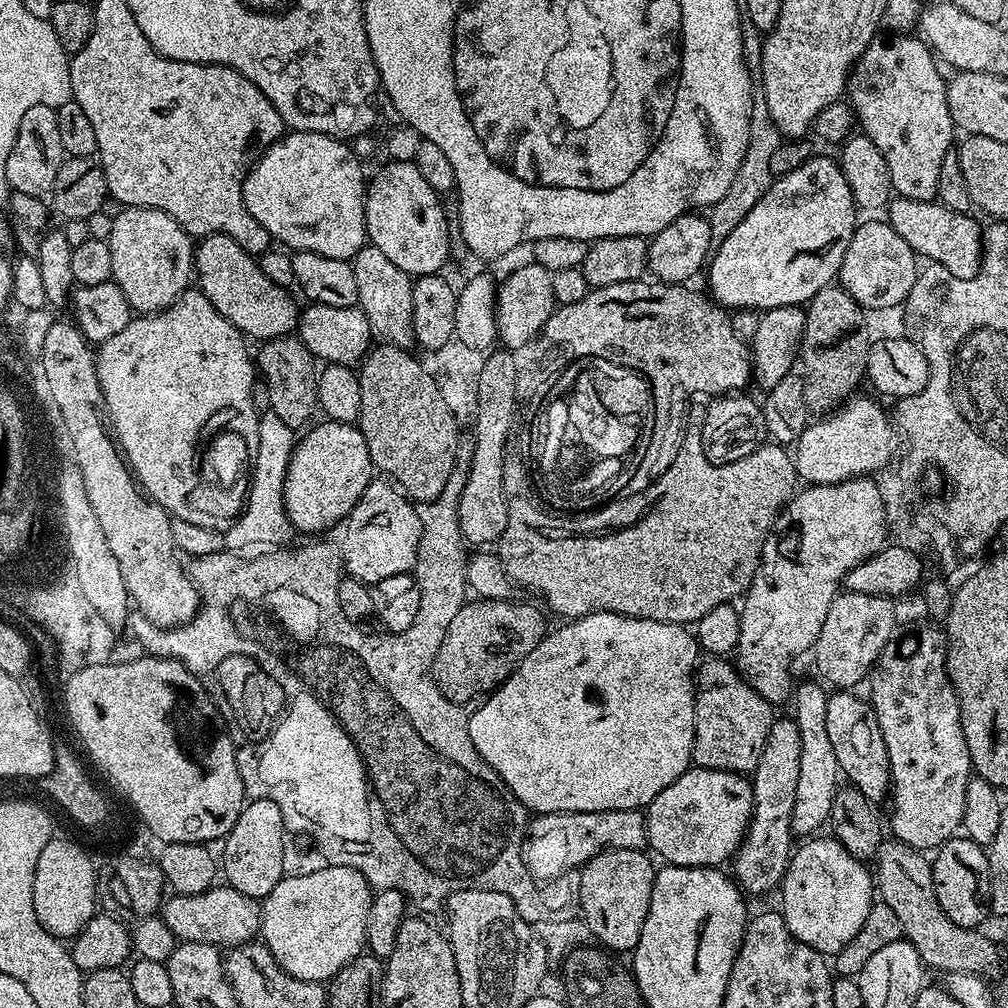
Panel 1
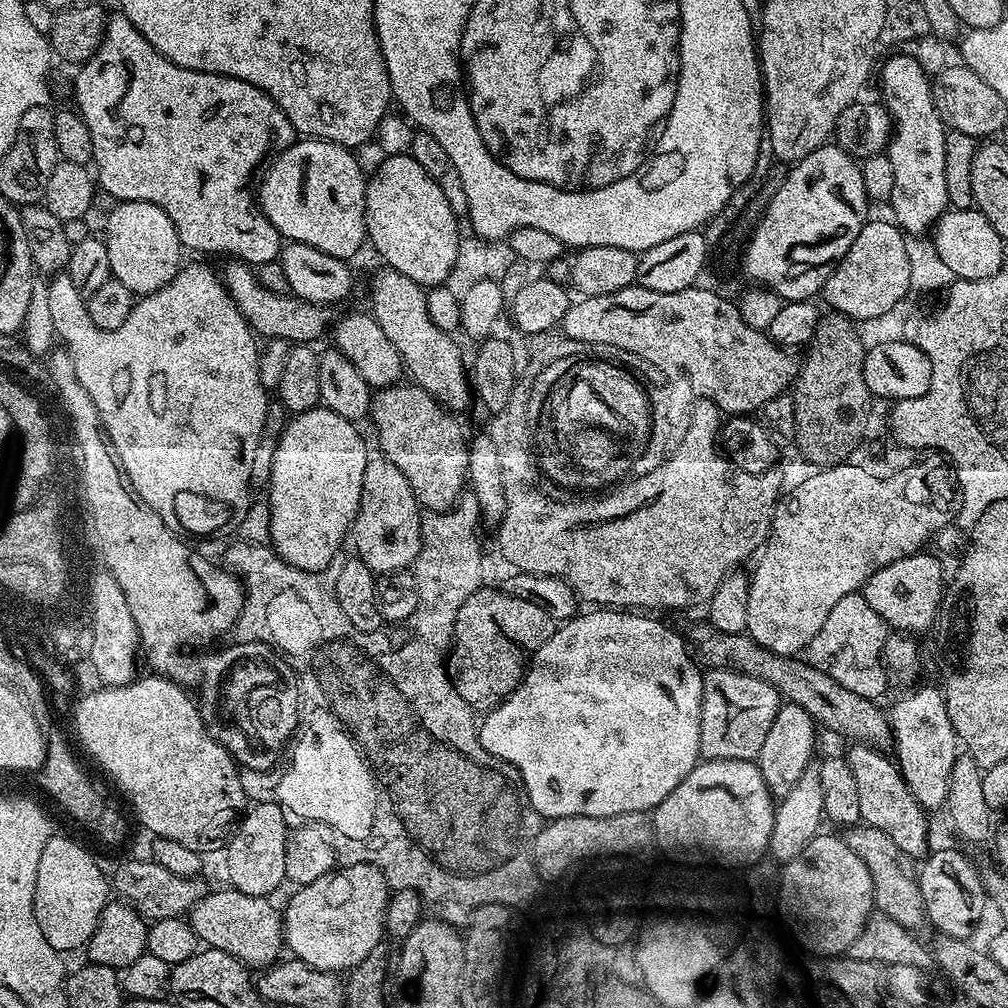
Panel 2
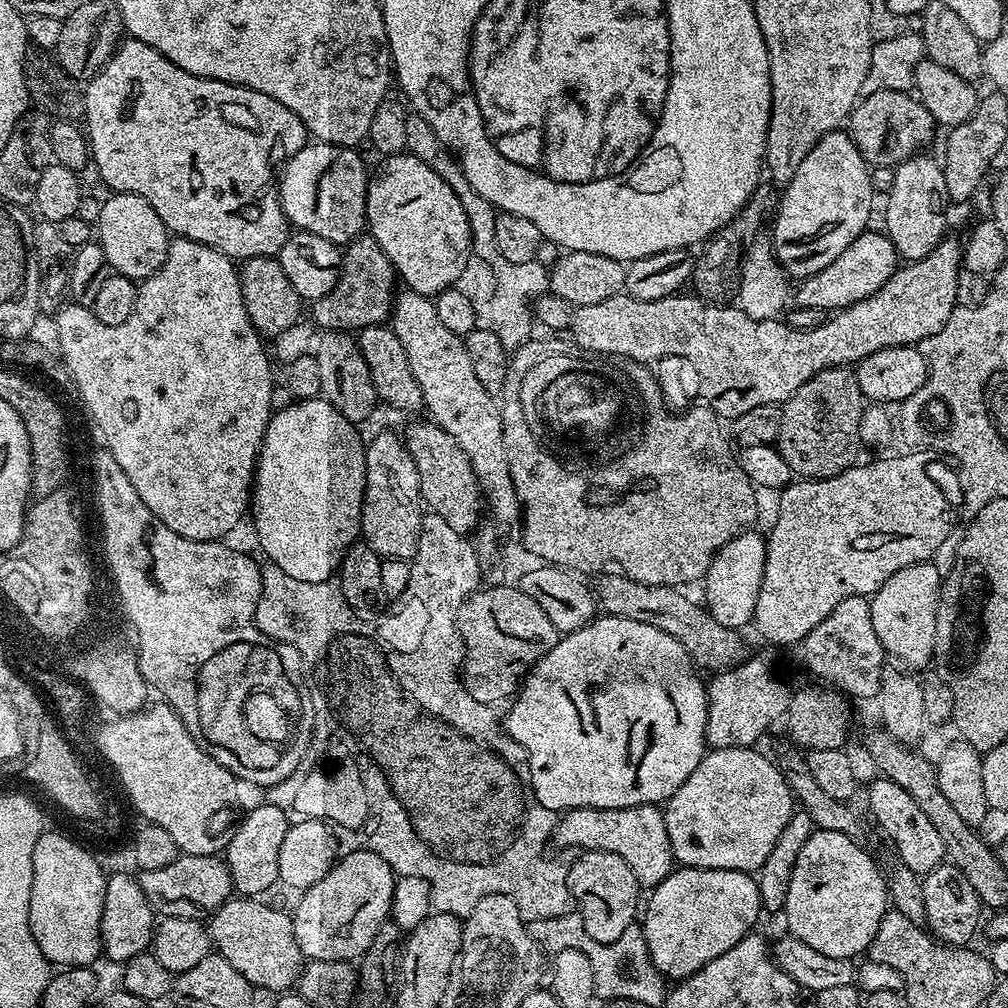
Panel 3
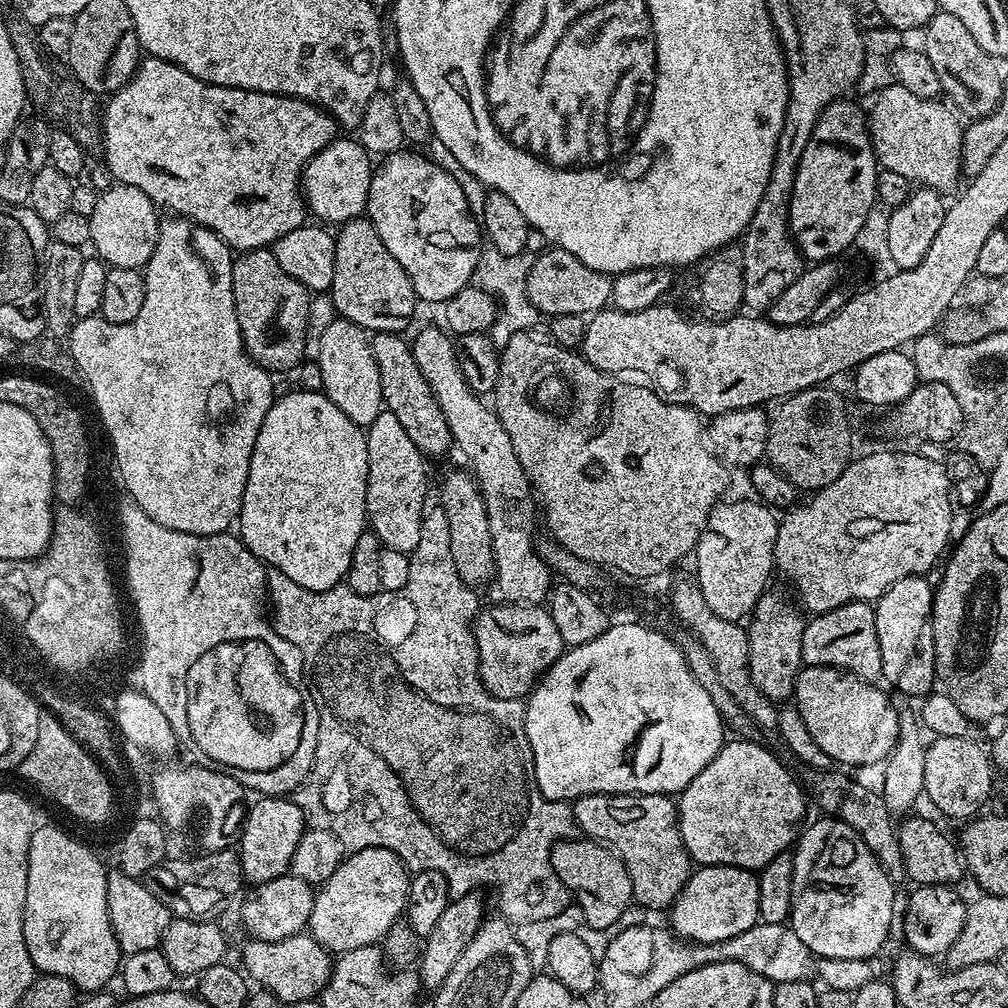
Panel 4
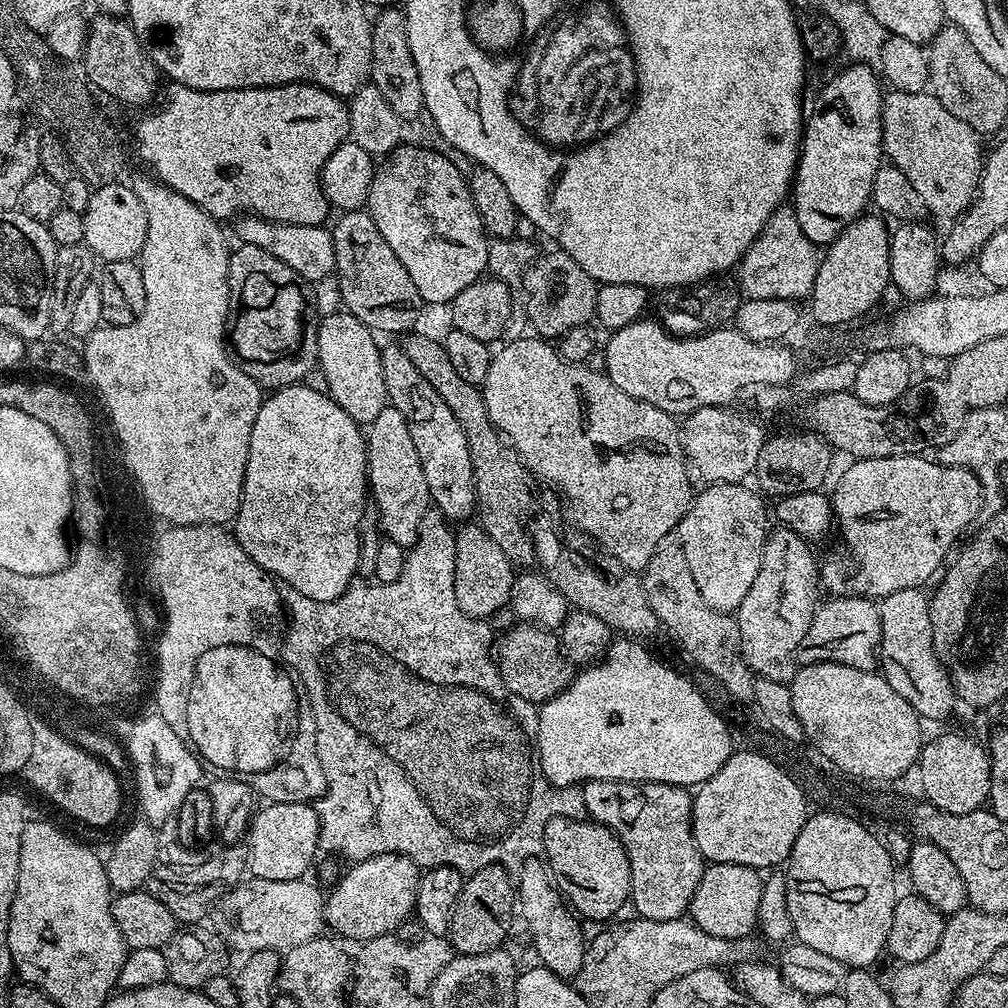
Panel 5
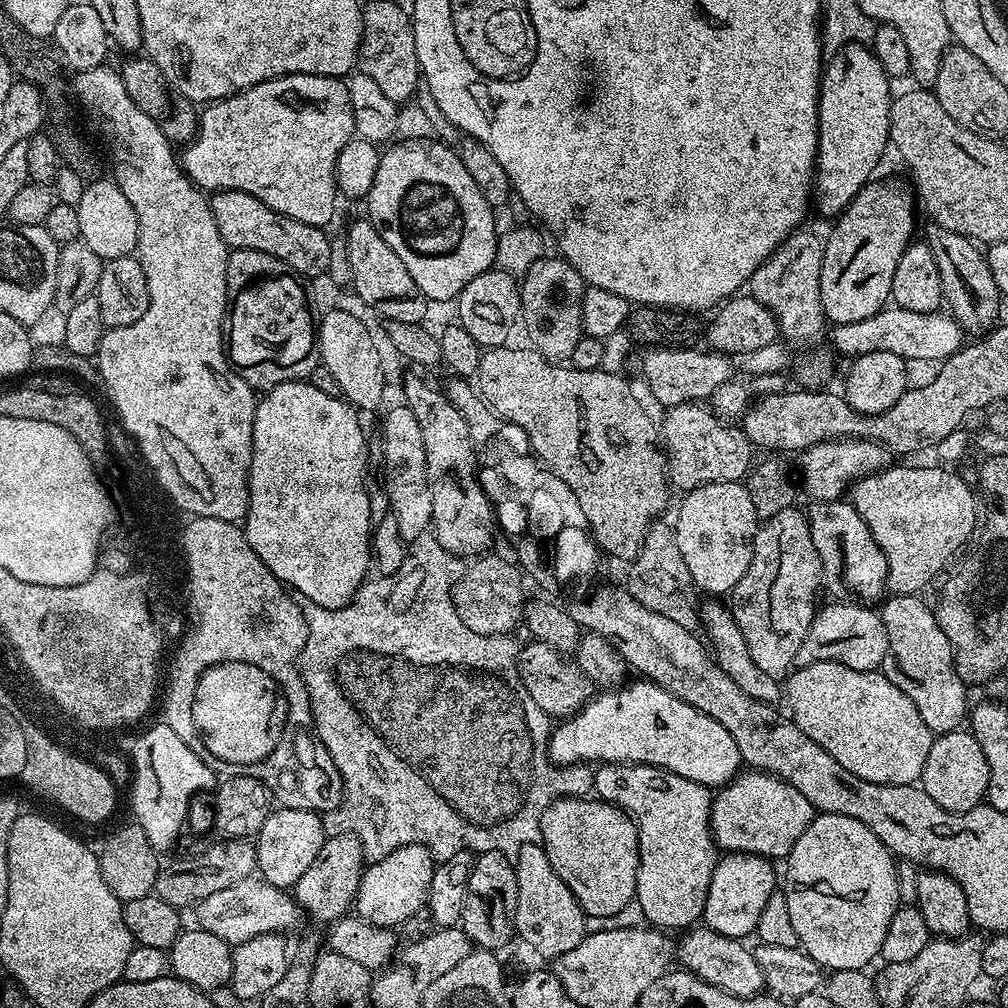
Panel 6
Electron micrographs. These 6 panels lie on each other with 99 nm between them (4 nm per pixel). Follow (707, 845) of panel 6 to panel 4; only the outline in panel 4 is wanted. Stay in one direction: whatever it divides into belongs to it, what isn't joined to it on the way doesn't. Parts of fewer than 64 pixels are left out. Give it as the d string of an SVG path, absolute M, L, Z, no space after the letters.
M586 794L571 801L577 829L619 856L632 883L632 898L644 908L671 909L694 871L694 861L682 842L678 804L668 794Z

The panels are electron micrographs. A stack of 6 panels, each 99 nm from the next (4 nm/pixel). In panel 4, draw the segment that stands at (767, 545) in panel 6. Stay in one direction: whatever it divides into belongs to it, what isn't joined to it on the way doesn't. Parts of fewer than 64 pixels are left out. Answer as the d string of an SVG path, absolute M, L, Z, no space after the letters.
M765 594L752 611L748 634L748 673L752 675L752 685L767 700L788 702L793 699L796 679L804 664L802 658L802 634L806 623L801 609L795 603L787 604L780 596Z

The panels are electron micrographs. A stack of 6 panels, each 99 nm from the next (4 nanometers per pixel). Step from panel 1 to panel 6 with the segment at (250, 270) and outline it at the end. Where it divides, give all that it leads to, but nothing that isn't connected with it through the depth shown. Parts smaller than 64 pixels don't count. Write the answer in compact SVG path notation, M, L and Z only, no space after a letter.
M367 218L356 220L348 228L348 233L342 236L346 246L346 258L352 267L351 291L373 307L383 319L394 319L399 322L421 323L430 308L429 301L424 299L422 290L414 286L414 278L410 278L410 270L402 263L402 258L390 250L386 238L378 234L378 230Z

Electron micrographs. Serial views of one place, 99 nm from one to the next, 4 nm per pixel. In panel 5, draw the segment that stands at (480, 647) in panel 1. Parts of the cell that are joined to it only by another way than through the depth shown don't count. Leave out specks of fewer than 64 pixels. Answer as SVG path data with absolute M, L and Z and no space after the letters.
M520 622L515 626L517 628L509 627L503 633L505 636L495 641L496 668L502 674L502 682L506 682L511 692L518 694L518 698L539 706L566 690L566 686L572 682L574 668L565 656L564 649L560 647L555 631L527 622Z

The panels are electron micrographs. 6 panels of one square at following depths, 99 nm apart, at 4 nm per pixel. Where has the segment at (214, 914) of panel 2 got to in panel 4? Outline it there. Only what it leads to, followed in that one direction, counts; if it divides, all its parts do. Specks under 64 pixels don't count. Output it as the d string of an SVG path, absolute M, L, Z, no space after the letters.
M289 934L281 940L249 939L244 948L242 968L253 981L257 980L263 991L274 994L281 1005L290 1006L294 1002L315 1000L332 973L333 953L323 948L311 934Z

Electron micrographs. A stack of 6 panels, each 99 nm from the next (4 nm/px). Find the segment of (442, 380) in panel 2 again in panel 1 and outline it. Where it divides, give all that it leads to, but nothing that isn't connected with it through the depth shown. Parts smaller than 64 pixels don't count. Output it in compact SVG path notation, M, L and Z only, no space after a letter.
M365 246L350 261L354 270L354 279L358 285L359 307L366 314L373 333L381 341L399 348L411 349L416 335L412 329L412 285L413 277L398 270L382 250Z

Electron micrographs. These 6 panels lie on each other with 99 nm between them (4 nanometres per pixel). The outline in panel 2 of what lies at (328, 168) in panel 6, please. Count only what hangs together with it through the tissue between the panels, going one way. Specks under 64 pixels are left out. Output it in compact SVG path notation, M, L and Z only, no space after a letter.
M119 10L113 11L104 21L104 37L98 46L96 53L82 65L79 65L76 76L76 104L75 107L80 113L80 117L90 126L90 138L94 138L94 176L99 187L104 188L113 196L113 201L123 202L125 200L141 200L150 202L158 206L174 222L174 230L178 230L178 238L185 249L192 252L225 252L225 257L235 258L249 266L259 266L261 264L273 263L279 257L282 247L282 237L266 218L266 214L260 209L257 193L254 191L254 180L252 175L256 171L259 173L262 166L269 163L273 154L285 152L287 148L297 139L298 133L292 127L290 118L282 114L282 110L266 95L262 90L250 86L250 82L242 82L238 78L229 76L219 76L209 72L199 72L178 66L170 62L146 38L142 38L139 30L126 18L126 14Z

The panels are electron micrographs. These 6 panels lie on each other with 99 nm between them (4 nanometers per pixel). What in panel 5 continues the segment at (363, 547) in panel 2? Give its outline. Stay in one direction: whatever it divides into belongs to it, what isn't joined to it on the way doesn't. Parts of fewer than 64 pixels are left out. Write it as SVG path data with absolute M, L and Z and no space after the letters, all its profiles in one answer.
M394 407L384 408L382 414L378 414L378 418L374 418L374 422L367 425L366 443L368 446L368 491L371 503L376 504L380 511L380 527L383 535L387 539L398 542L398 546L402 546L407 550L420 539L420 523L424 515L430 510L430 497L428 495L428 487L426 486L426 474L422 474L422 462L418 462L418 450L414 450L414 438L410 438L410 429L406 426L406 418L402 418L402 414L398 414L398 410Z

